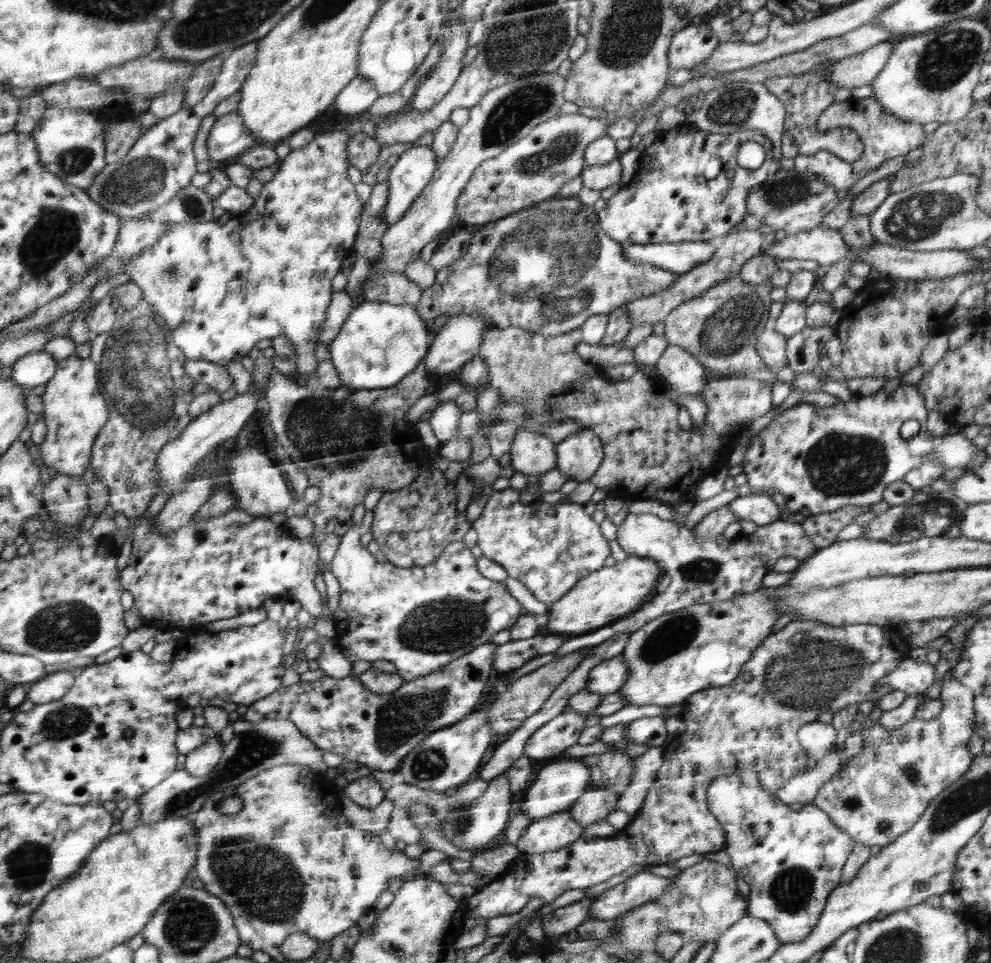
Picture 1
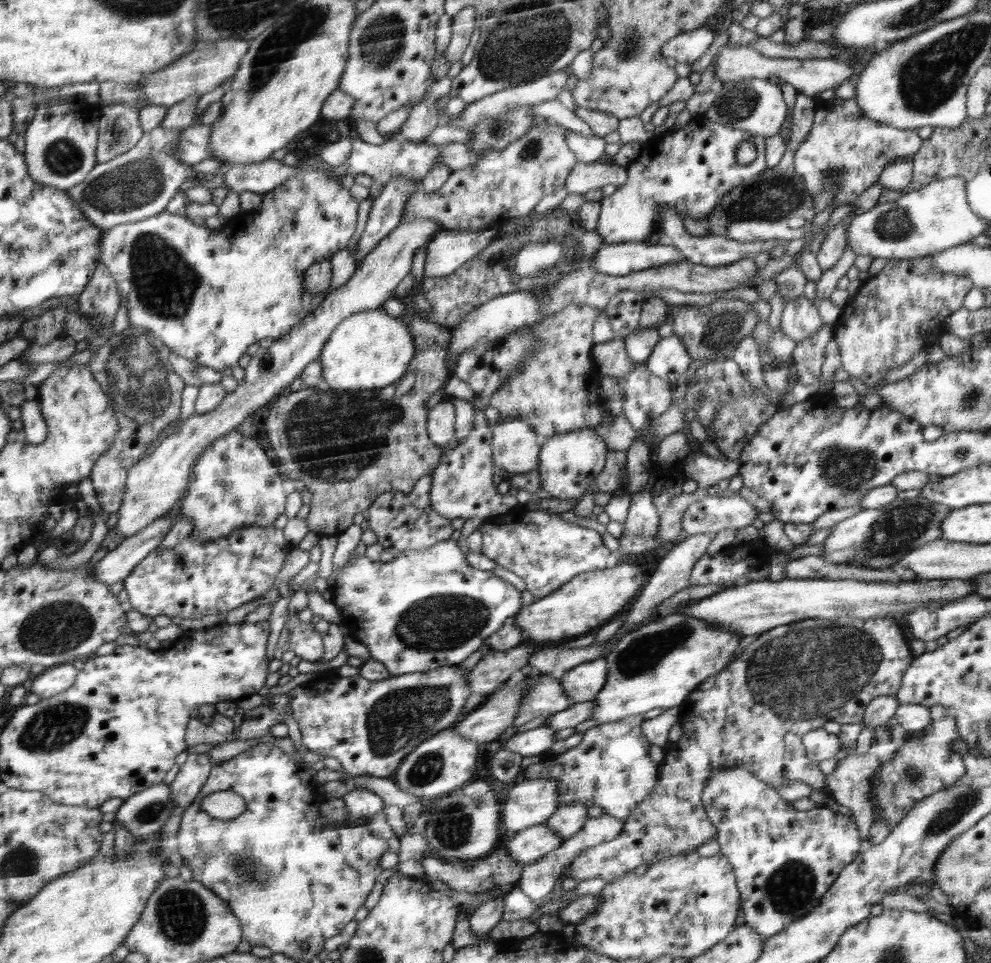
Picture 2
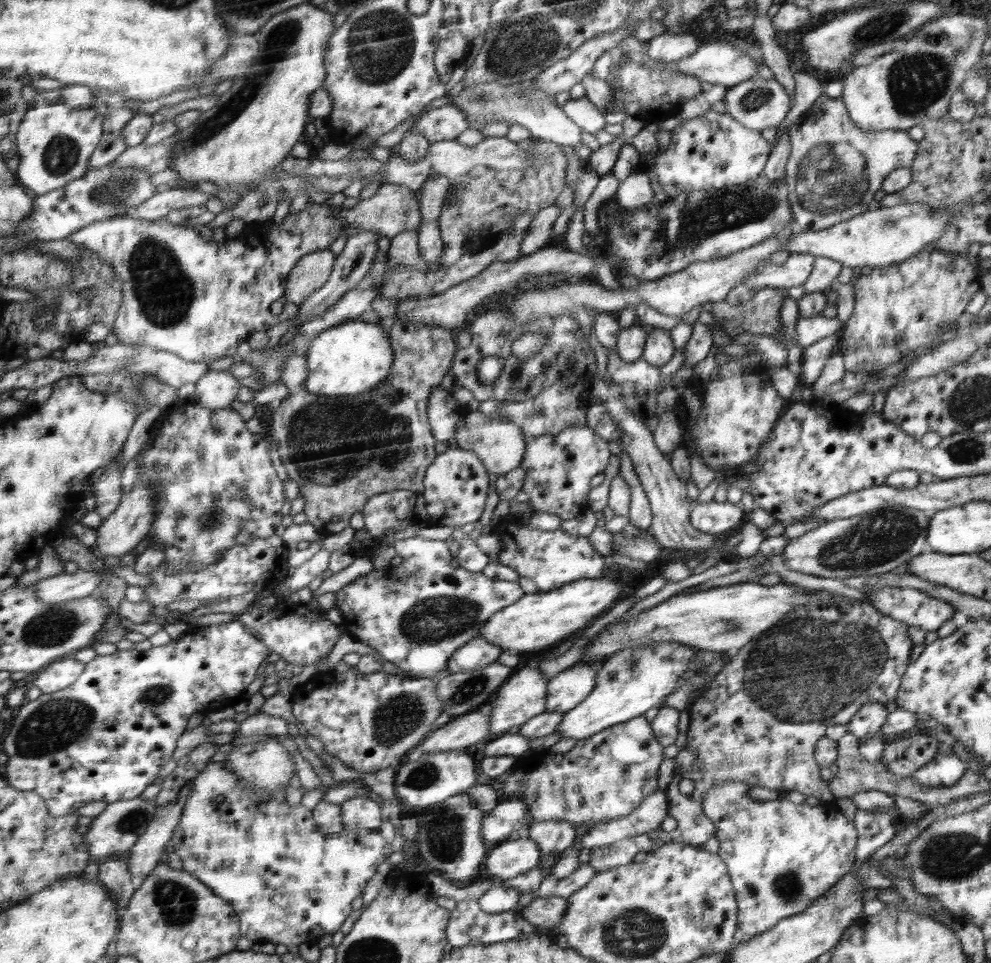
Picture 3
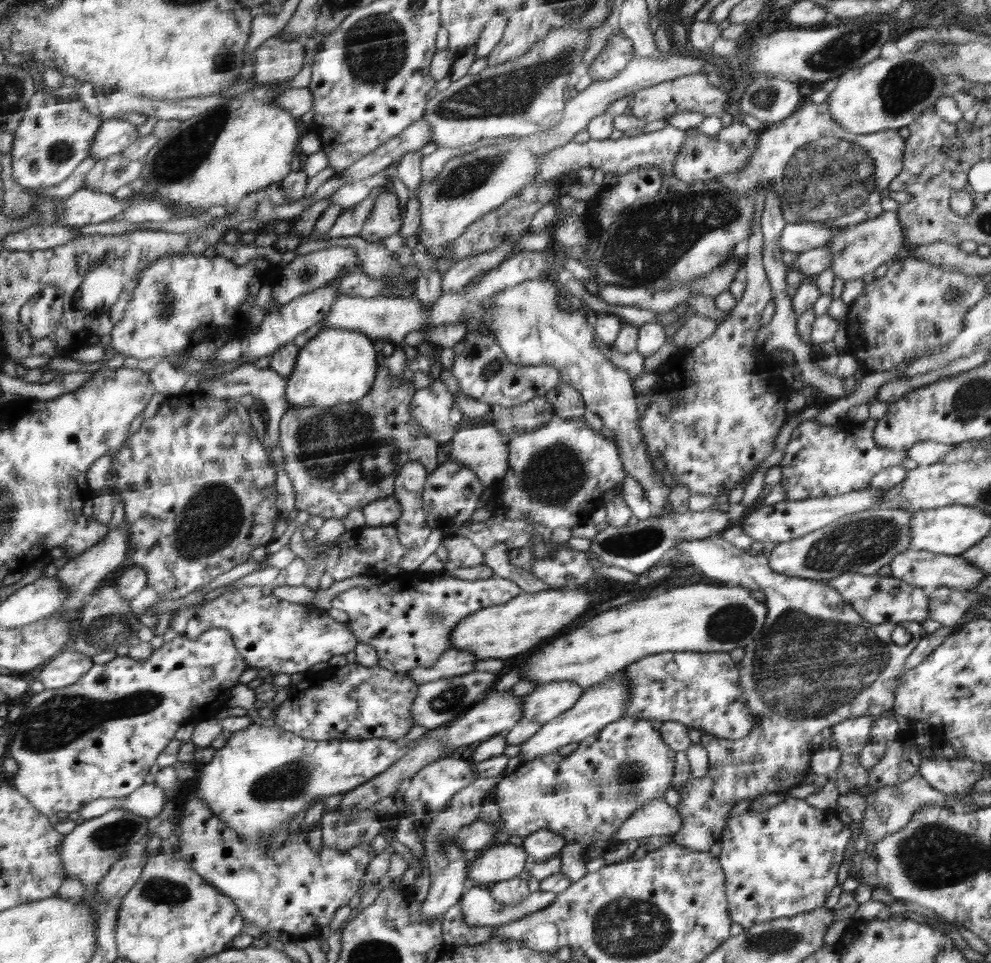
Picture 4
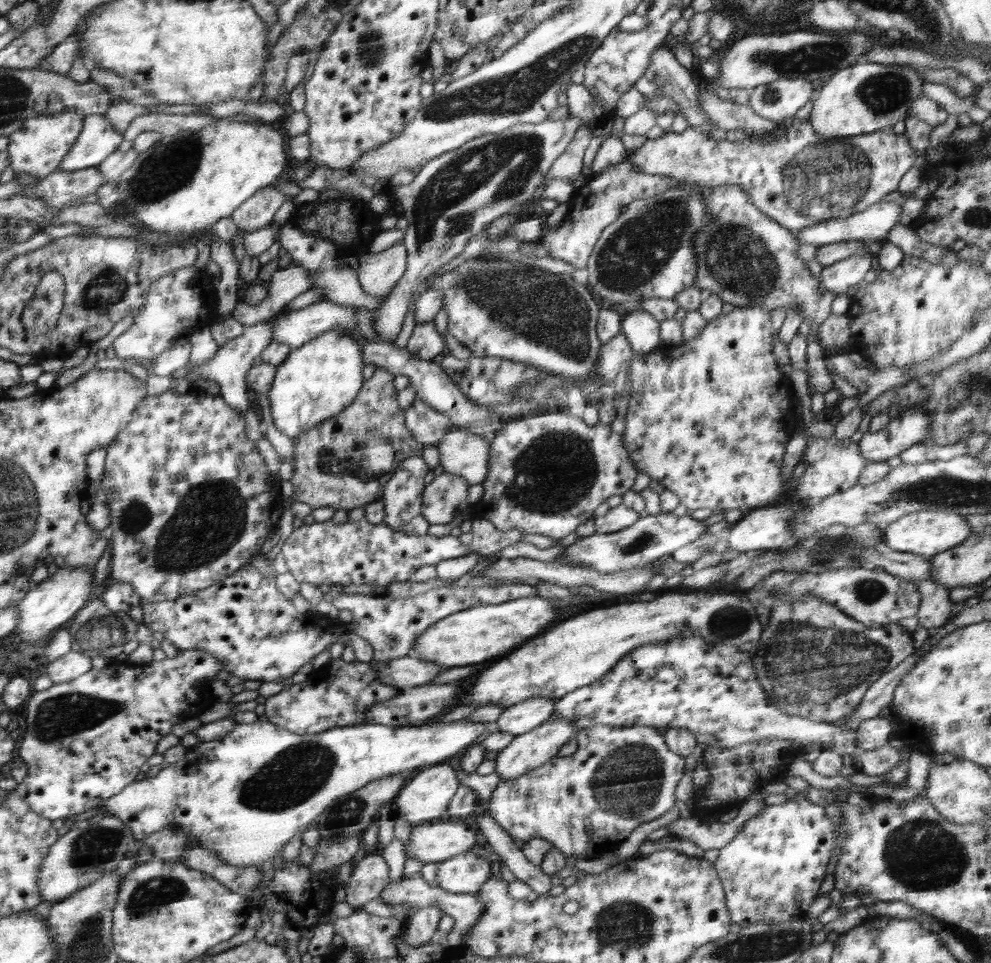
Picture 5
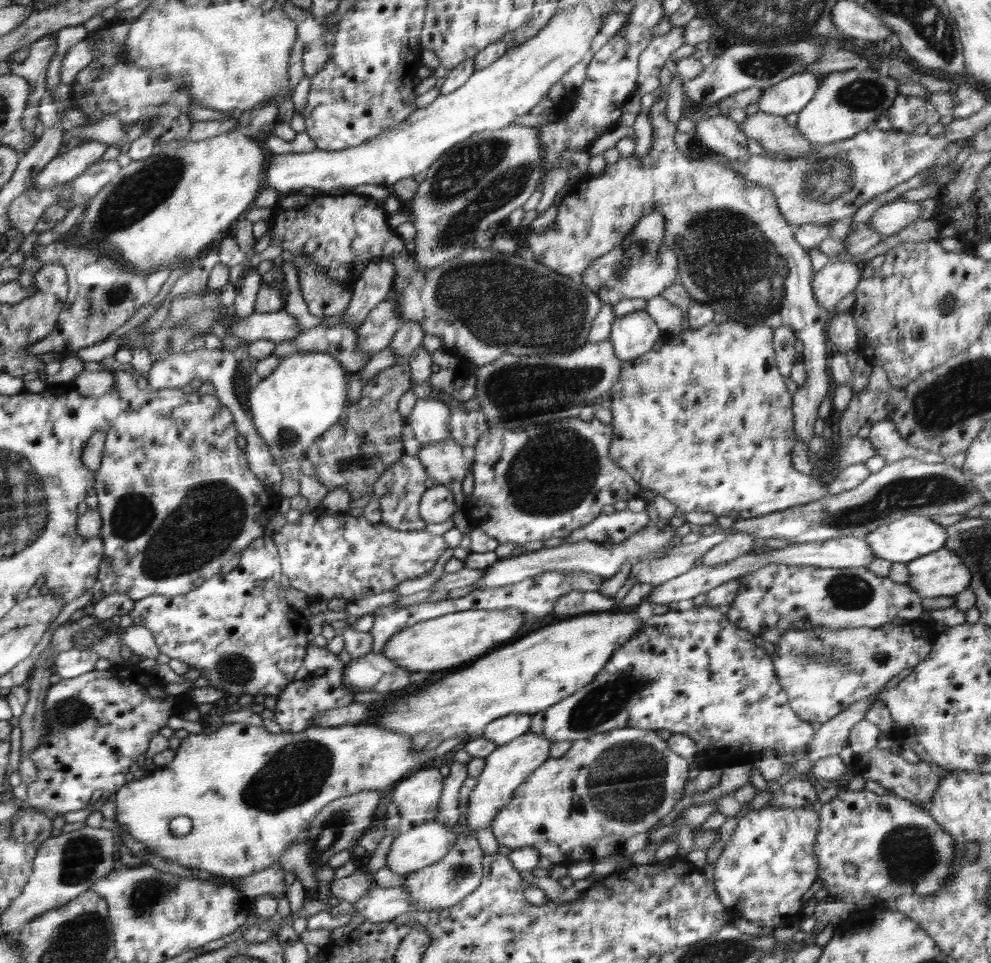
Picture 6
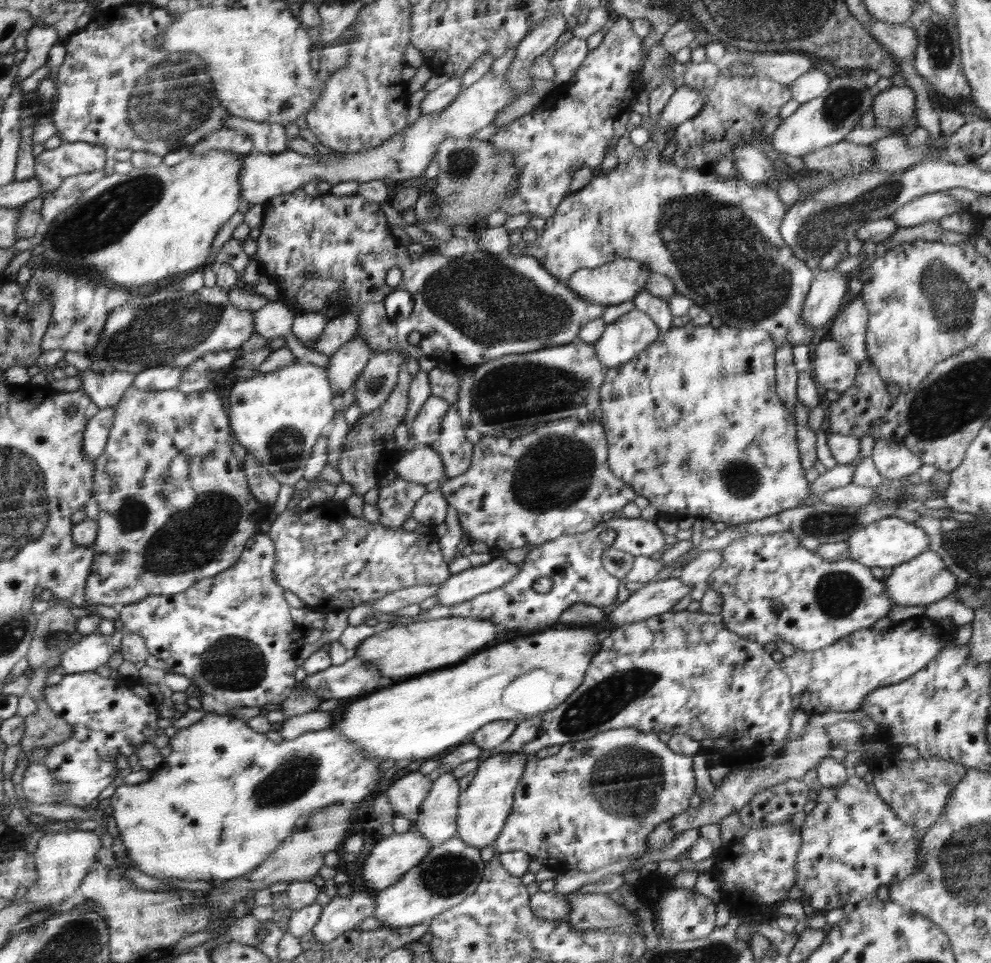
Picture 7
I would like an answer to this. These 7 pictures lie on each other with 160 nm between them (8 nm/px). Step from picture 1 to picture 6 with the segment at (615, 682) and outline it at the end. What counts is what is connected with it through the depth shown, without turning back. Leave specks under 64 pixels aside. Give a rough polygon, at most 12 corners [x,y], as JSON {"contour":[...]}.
{"contour":[[529,712],[502,716],[485,728],[497,746],[528,732]]}

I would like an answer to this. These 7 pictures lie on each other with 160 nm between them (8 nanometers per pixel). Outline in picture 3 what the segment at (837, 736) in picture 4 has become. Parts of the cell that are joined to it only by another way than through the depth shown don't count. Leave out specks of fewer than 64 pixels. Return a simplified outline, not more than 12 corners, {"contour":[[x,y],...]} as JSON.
{"contour":[[880,703],[863,705],[847,722],[858,740],[874,736],[890,713]]}

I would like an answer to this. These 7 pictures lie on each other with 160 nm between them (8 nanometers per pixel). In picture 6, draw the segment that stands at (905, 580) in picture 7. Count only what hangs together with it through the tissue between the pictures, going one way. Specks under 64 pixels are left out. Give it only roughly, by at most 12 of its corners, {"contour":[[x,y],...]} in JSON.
{"contour":[[947,548],[907,564],[918,596],[955,596],[971,572]]}

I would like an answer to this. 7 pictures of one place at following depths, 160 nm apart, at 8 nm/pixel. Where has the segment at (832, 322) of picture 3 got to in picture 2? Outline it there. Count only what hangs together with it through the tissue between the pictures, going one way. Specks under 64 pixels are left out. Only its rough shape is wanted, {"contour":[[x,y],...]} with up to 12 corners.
{"contour":[[813,300],[785,303],[781,331],[795,343],[822,328]]}

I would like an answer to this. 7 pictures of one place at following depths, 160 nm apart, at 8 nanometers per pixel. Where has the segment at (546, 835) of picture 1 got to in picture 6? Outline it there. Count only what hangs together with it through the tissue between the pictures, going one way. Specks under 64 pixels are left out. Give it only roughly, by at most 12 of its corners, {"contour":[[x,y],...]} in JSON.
{"contour":[[458,833],[440,860],[406,874],[416,909],[440,911],[480,886],[485,855]]}

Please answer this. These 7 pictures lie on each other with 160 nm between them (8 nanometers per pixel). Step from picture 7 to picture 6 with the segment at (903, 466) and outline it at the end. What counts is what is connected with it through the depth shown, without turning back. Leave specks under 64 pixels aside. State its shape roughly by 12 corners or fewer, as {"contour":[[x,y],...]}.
{"contour":[[888,420],[870,426],[869,442],[886,465],[908,457],[942,463],[938,454],[910,445]]}

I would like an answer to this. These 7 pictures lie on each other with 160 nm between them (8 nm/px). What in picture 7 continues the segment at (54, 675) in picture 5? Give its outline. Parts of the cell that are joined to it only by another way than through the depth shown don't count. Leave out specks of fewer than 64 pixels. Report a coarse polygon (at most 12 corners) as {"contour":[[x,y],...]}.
{"contour":[[99,628],[62,656],[65,674],[94,671],[120,650],[120,634]]}

